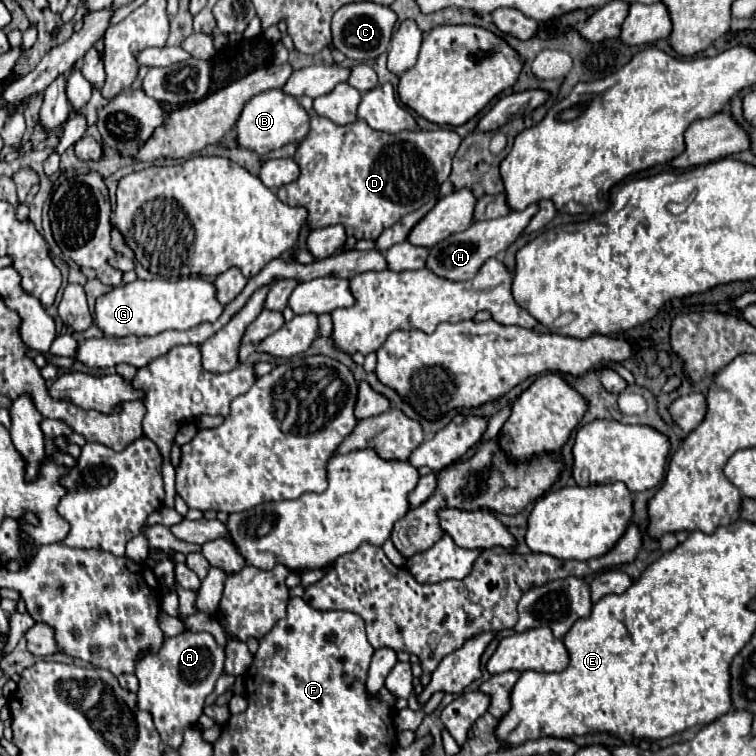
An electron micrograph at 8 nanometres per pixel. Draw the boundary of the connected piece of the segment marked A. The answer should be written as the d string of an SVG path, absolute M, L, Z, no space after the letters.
M183 631L171 639L165 639L157 653L147 655L137 663L135 675L139 677L139 707L153 715L163 743L173 749L181 745L185 729L197 723L203 713L205 699L213 693L215 681L223 673L223 661L225 653L211 633Z

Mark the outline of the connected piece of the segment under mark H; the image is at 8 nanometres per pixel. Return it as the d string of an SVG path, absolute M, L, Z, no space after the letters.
M535 203L535 205L529 205L525 211L511 211L505 217L497 217L497 219L489 219L489 221L475 221L467 231L455 233L455 235L443 239L441 243L437 243L435 247L431 247L427 267L435 275L445 277L449 281L473 279L489 257L495 257L497 253L505 251L511 243L515 243L519 239L519 235L523 233L523 229L529 225L531 217L537 211L539 211L539 205Z

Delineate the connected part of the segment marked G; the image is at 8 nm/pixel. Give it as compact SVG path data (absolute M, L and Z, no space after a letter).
M199 275L167 279L156 277L152 281L127 283L111 289L95 303L95 323L105 335L125 337L125 335L157 335L167 329L187 331L201 323L215 323L223 313L223 305L217 301L217 289L213 283Z

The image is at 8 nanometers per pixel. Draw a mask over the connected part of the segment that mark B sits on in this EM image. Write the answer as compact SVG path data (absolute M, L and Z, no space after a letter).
M281 89L265 91L265 93L255 95L245 105L241 119L237 121L237 127L235 127L235 139L243 149L251 149L251 151L257 151L259 155L265 155L283 145L301 143L309 135L309 129L311 129L309 121L311 121L311 117L301 107L297 97L293 97Z

